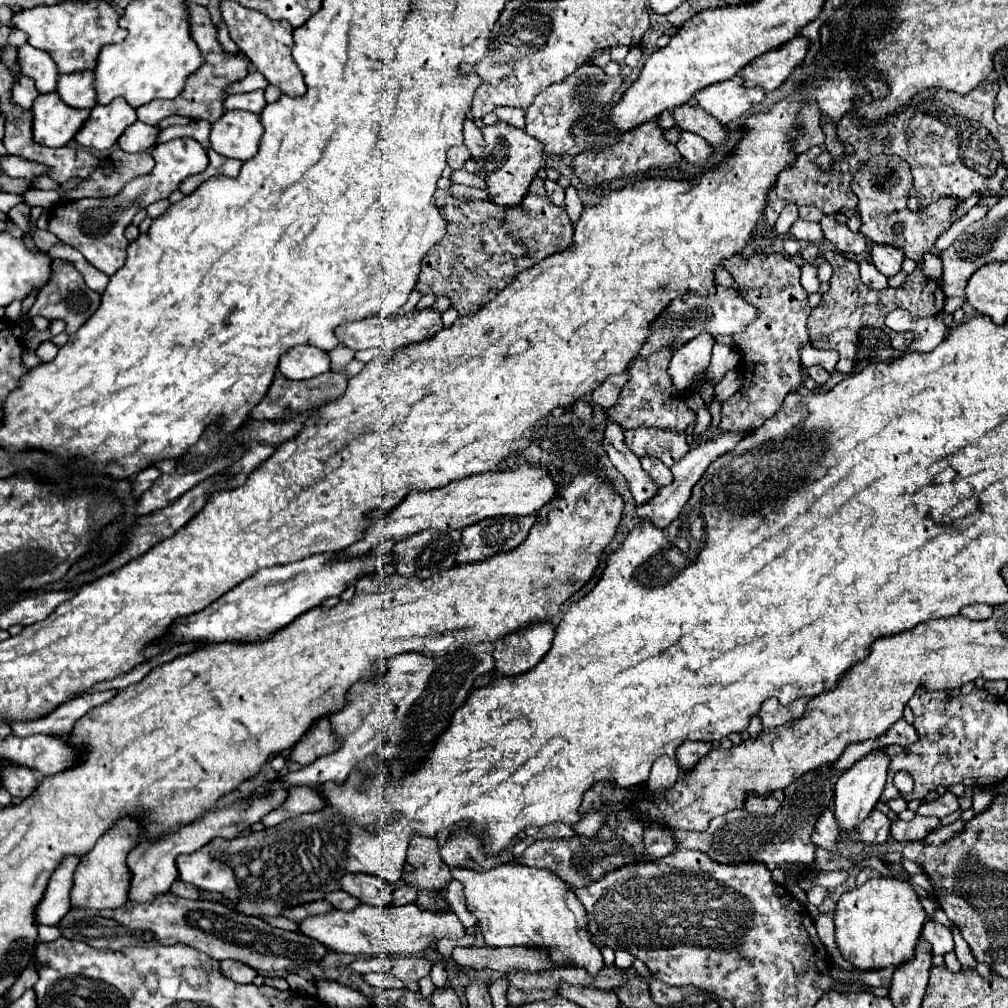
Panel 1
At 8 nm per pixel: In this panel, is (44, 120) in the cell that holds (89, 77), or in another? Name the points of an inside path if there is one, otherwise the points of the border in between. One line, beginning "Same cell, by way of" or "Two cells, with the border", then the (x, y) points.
Two cells, with the border (56, 91), (59, 93), (60, 99), (63, 100), (65, 104), (68, 104), (68, 107), (78, 109), (90, 109)

